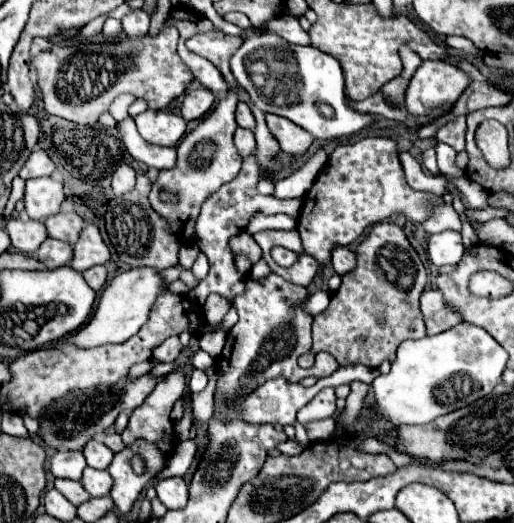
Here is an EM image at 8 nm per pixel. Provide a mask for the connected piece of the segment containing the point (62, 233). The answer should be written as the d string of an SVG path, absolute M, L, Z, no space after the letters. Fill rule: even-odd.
M58 213L58 215L52 215L44 221L46 225L46 231L48 231L48 237L52 239L58 239L58 241L64 241L64 243L70 243L74 245L80 231L84 229L84 221L78 213Z

